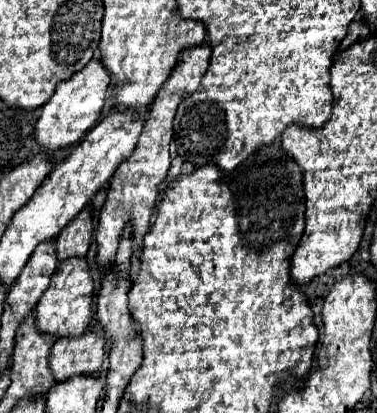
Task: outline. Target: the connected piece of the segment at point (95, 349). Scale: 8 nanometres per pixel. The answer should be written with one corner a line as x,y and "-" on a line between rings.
86,331
80,337
62,337
52,345
50,369
56,381
78,373
98,373
104,363
106,337

